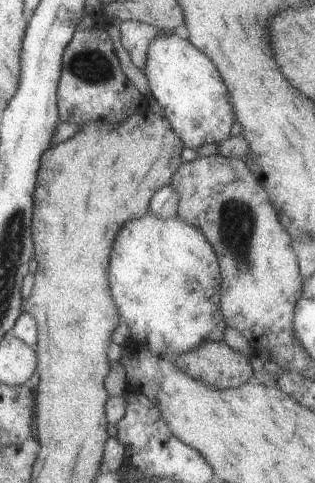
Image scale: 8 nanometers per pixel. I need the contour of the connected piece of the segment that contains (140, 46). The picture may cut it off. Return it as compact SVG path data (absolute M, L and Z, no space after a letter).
M132 20L120 21L119 31L121 46L128 53L132 64L141 72L144 70L148 43L151 43L156 35L163 35L165 32L174 33L173 30L158 30L152 25Z

